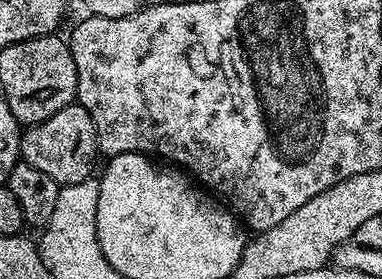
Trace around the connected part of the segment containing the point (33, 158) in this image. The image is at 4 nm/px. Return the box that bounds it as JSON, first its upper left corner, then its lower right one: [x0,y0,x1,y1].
[20,102,97,186]

